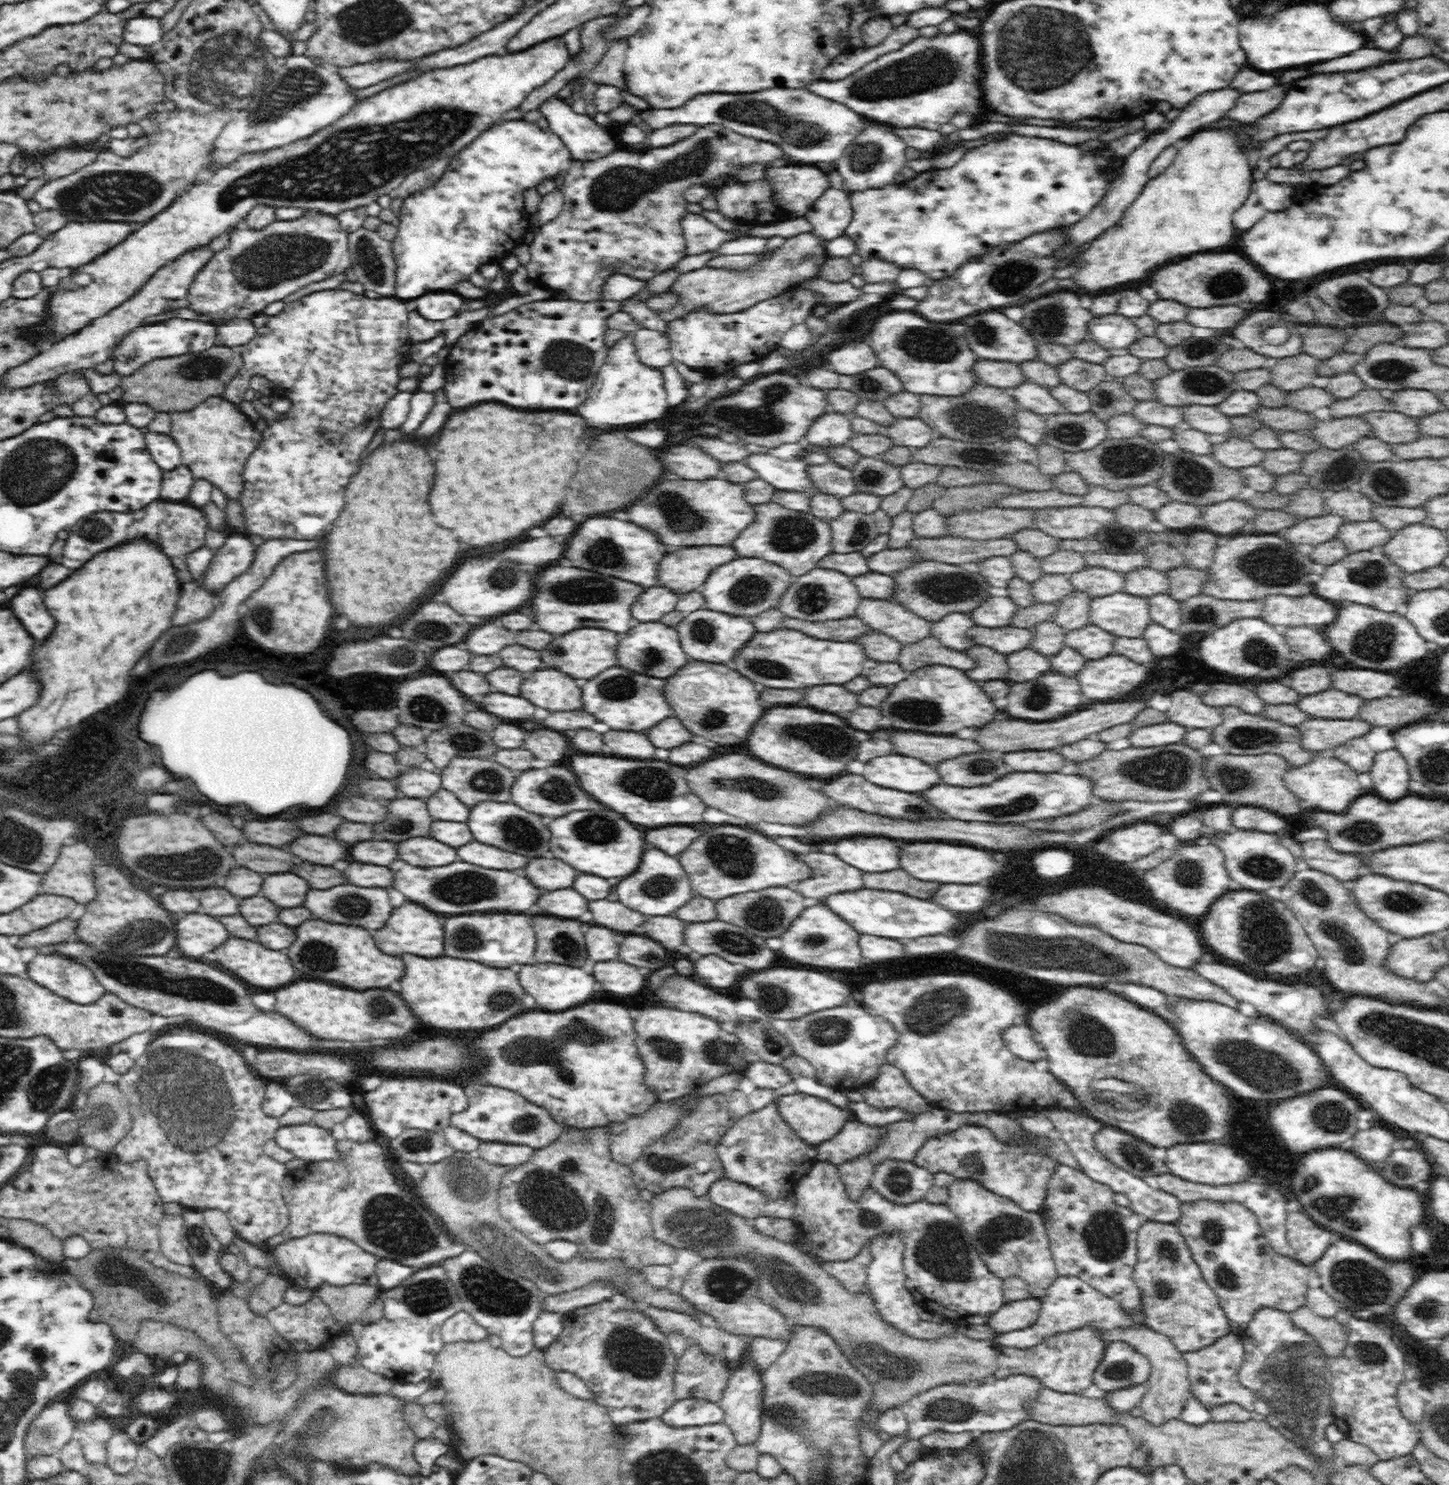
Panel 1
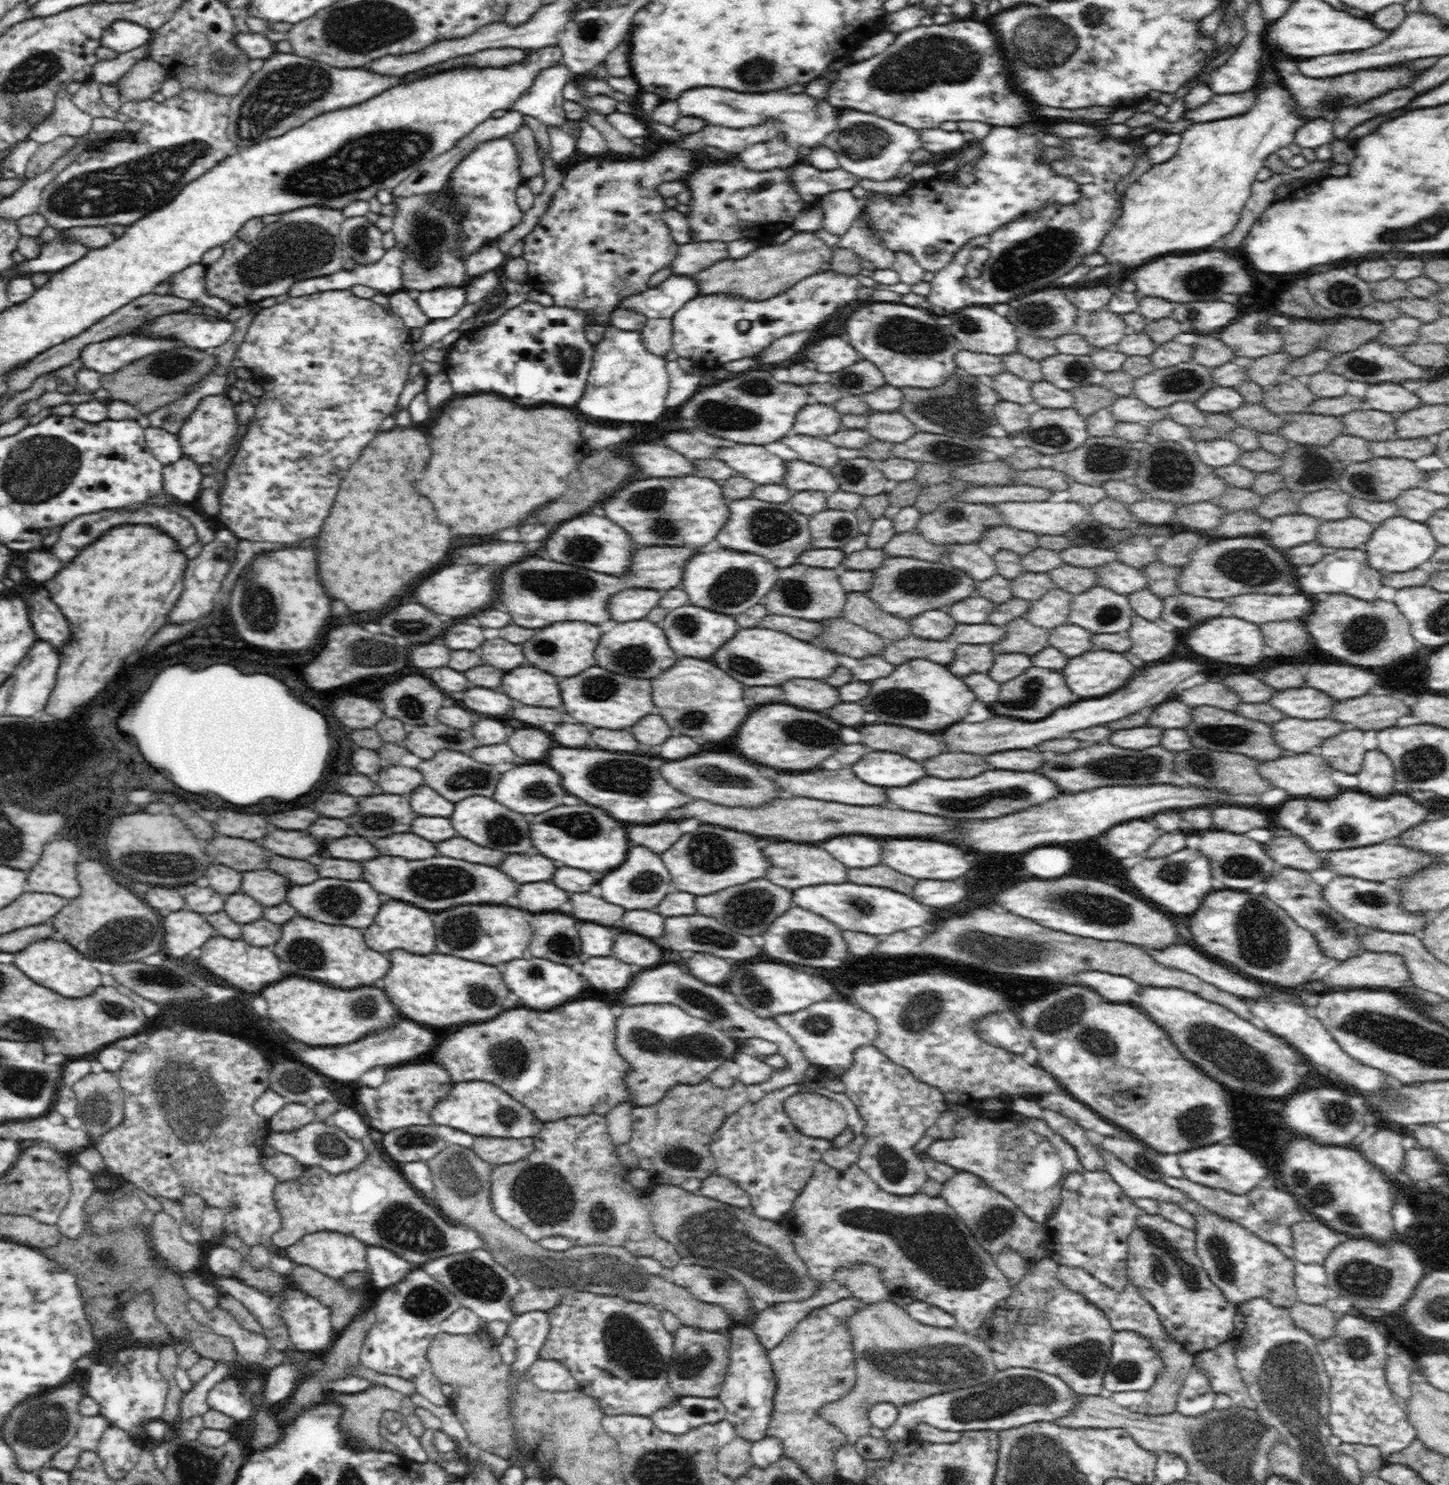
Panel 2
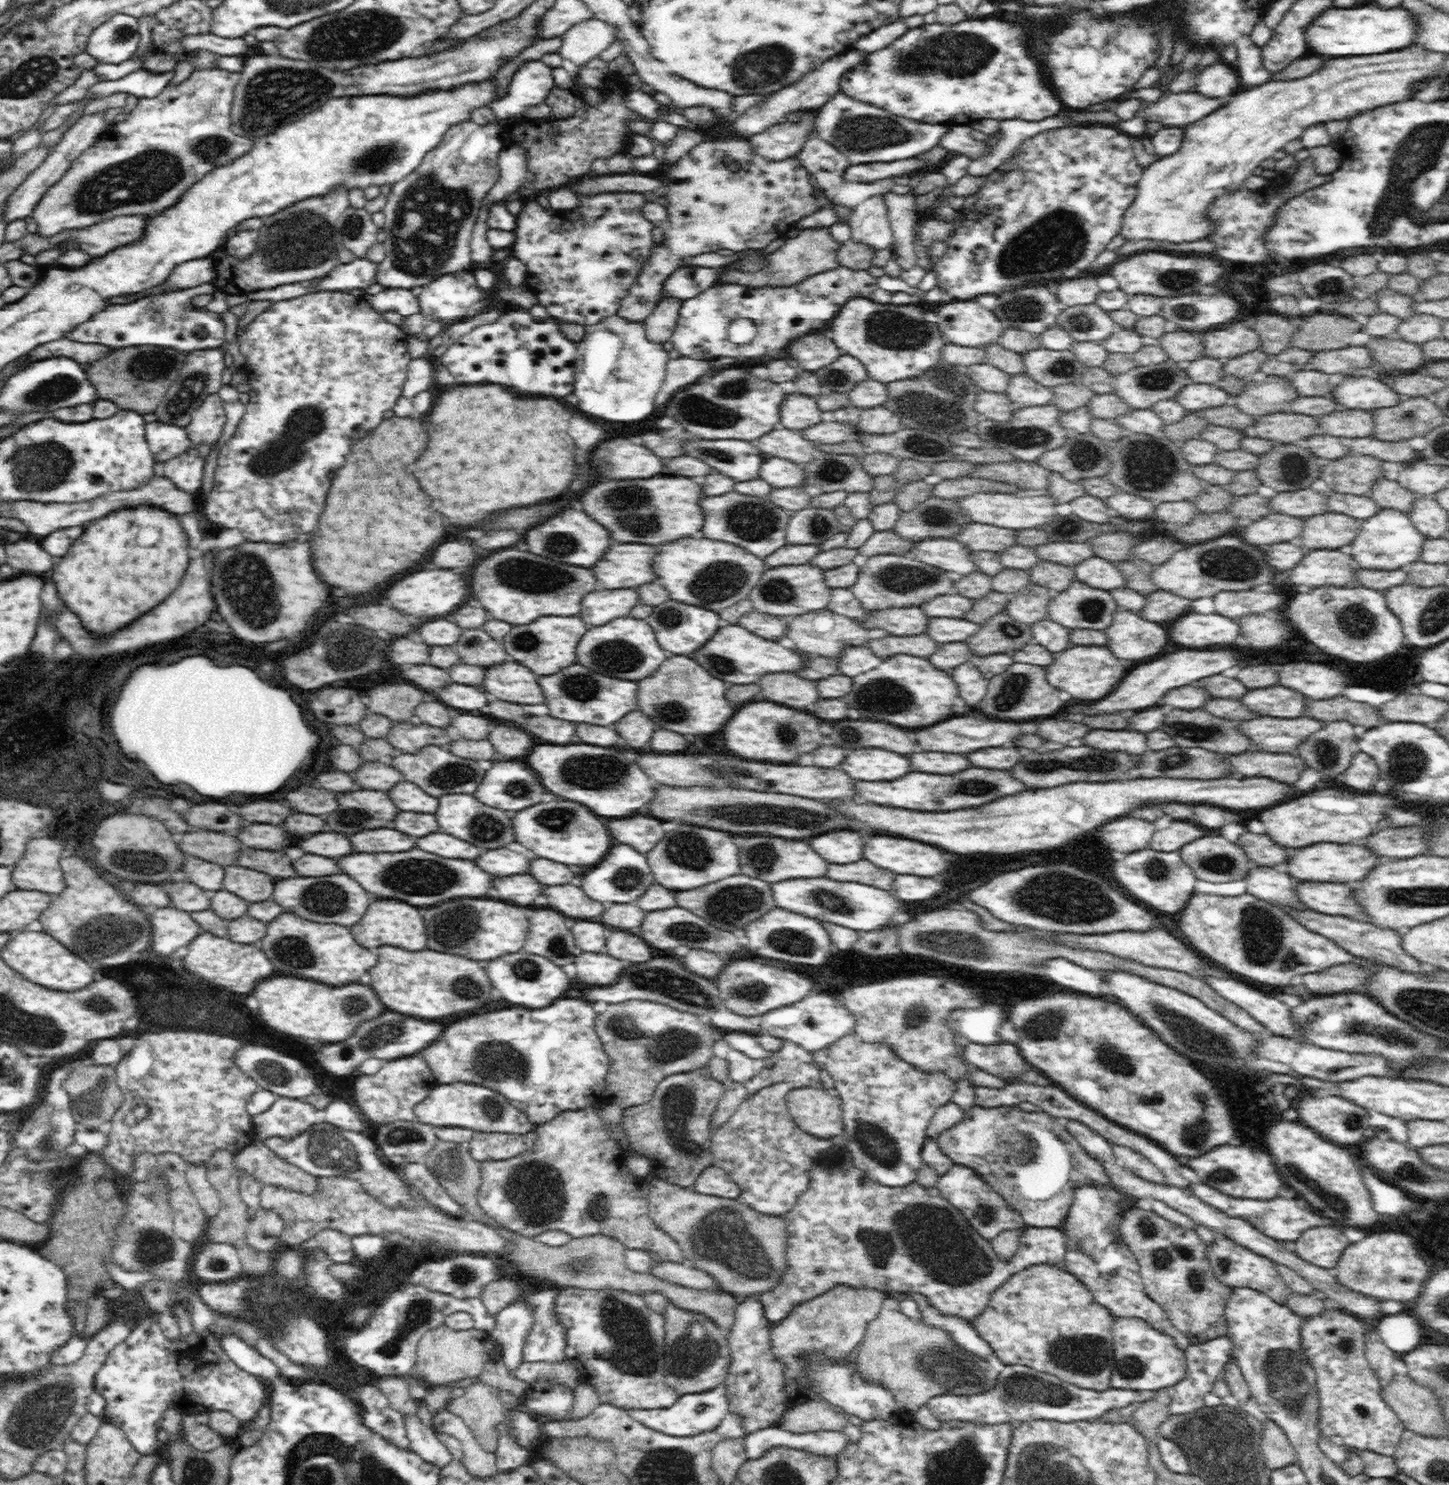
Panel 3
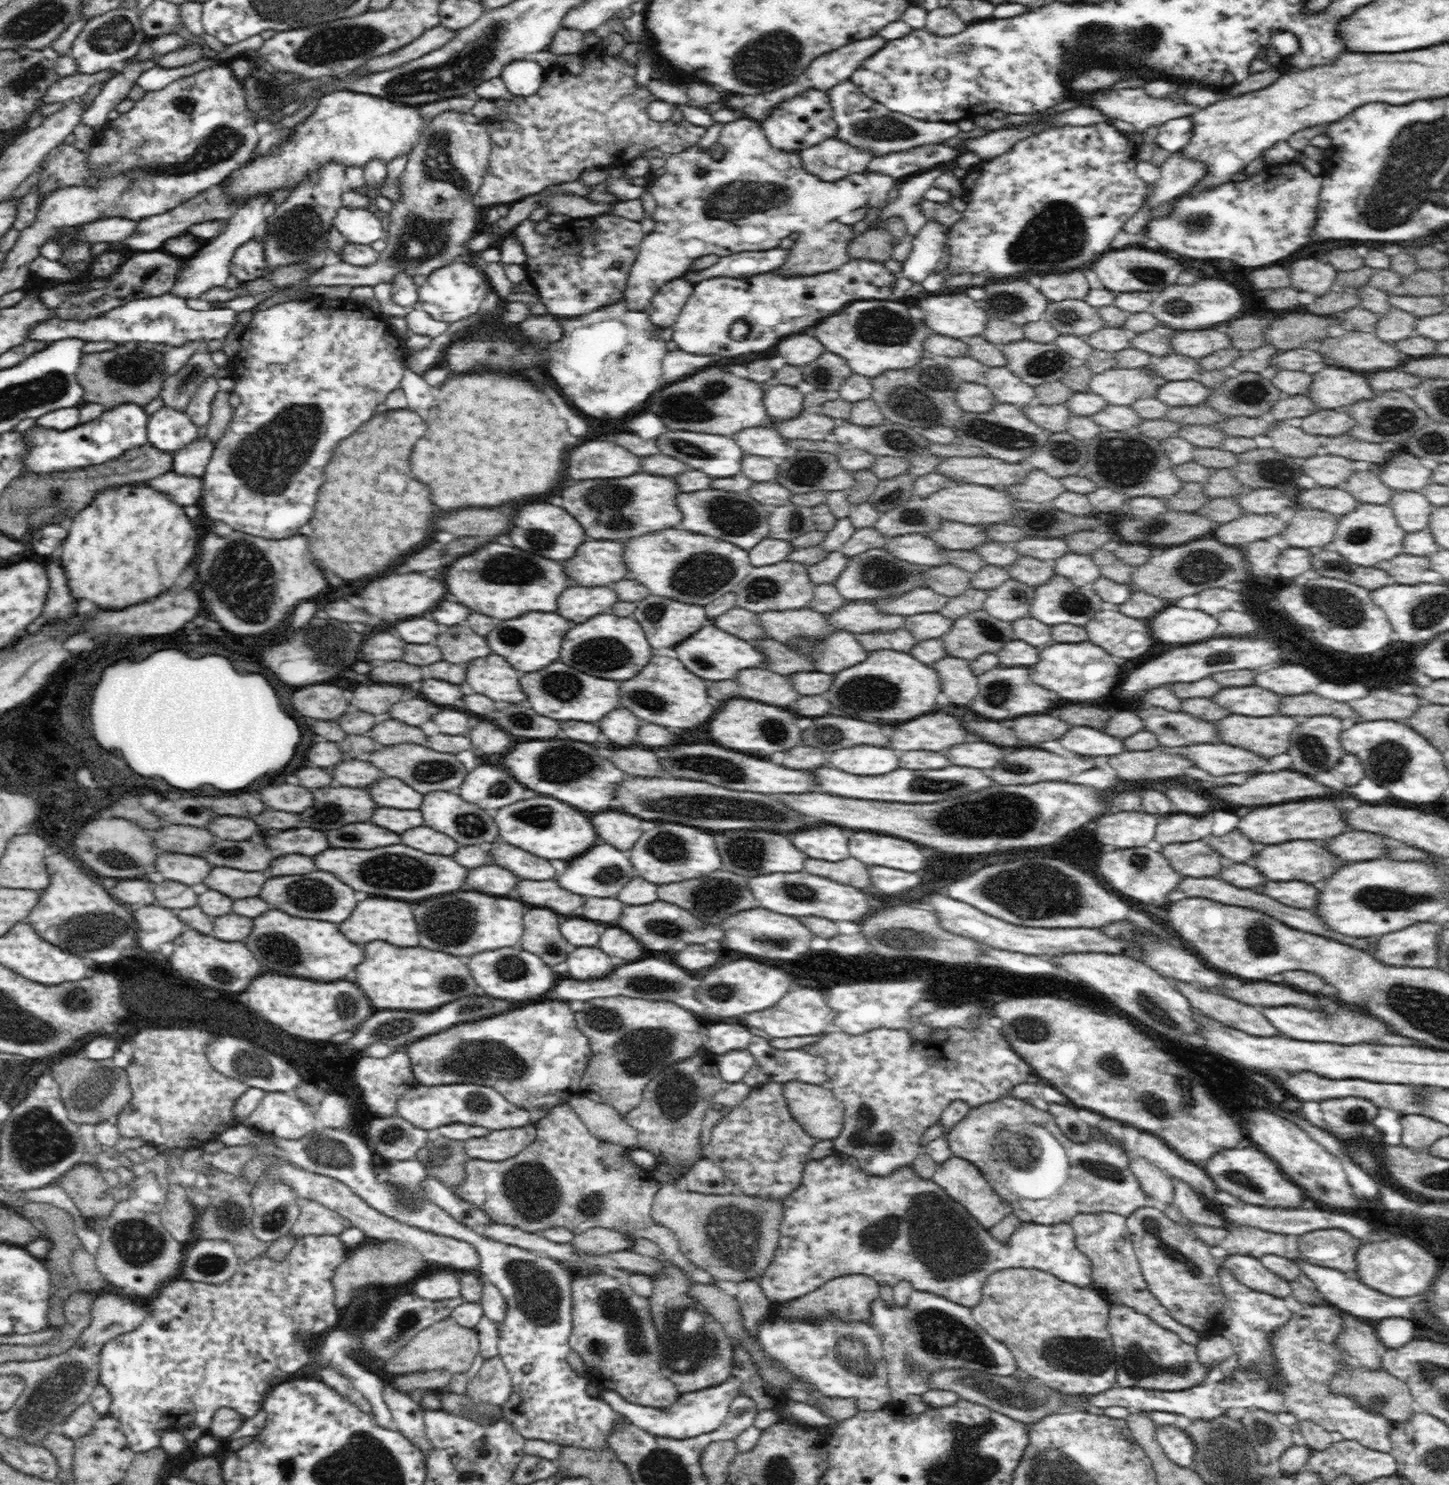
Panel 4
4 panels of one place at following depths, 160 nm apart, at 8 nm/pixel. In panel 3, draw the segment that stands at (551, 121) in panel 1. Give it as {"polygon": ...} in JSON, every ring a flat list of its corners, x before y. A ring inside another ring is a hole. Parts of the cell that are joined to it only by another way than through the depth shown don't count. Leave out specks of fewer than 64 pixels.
{"polygon":[[540,61,524,62,507,86,507,92,488,105,499,119,519,120,524,112,547,104,552,88,556,87,552,67]]}

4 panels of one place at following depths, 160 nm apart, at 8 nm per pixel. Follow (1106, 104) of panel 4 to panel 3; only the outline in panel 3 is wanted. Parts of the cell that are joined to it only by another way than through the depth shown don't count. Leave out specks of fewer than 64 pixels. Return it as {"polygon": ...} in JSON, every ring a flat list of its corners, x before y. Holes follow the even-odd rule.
{"polygon":[[1200,92,1190,94,1170,94,1158,100,1158,104,1144,104,1136,112,1136,116,1120,126,1122,132,1131,137,1144,137,1147,134,1145,122,1148,120,1158,121,1166,127,1185,127,1214,115,1226,106,1228,98,1208,98]]}

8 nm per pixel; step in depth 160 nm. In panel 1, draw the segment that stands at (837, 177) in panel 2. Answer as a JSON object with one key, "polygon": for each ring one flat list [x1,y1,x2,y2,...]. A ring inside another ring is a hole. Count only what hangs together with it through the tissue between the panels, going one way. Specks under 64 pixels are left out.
{"polygon":[[772,166,764,171,763,180,770,184,775,204,786,220,804,216,814,201,830,188,826,171,812,166]]}

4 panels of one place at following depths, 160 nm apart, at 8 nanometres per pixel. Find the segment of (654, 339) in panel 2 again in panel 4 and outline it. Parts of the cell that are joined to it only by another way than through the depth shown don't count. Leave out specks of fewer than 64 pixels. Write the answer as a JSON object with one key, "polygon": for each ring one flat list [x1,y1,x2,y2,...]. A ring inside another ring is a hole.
{"polygon":[[681,278,670,280,656,293,652,304,646,310,650,322,656,328,670,328,693,293,693,288,694,286,684,282]]}

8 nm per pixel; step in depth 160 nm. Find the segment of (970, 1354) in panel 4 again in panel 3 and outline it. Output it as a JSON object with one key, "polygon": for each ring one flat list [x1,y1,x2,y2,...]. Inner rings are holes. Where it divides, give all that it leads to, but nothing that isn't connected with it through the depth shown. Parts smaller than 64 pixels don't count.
{"polygon":[[924,1296,918,1298,918,1305,920,1305,922,1315,924,1315,929,1325,947,1329,951,1333,952,1339,956,1339,956,1343,960,1343,960,1347,967,1348,970,1352,975,1352,982,1359,988,1359,990,1362,995,1361,991,1354,991,1348,979,1337,968,1319,962,1320,954,1316,941,1315,934,1308,928,1308]]}

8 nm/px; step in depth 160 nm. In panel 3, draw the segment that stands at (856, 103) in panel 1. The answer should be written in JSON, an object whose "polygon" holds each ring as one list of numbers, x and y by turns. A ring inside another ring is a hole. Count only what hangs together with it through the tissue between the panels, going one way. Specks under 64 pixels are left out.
{"polygon":[[973,17,956,24,924,23,909,28,894,44,874,54,868,54,856,68,846,71,839,82,839,92,852,100,872,105,894,116,918,120,924,124,956,122,968,124,976,120,1044,120,1060,112,1058,100,1040,80,1040,68,1028,58,1020,20,1016,24]]}

